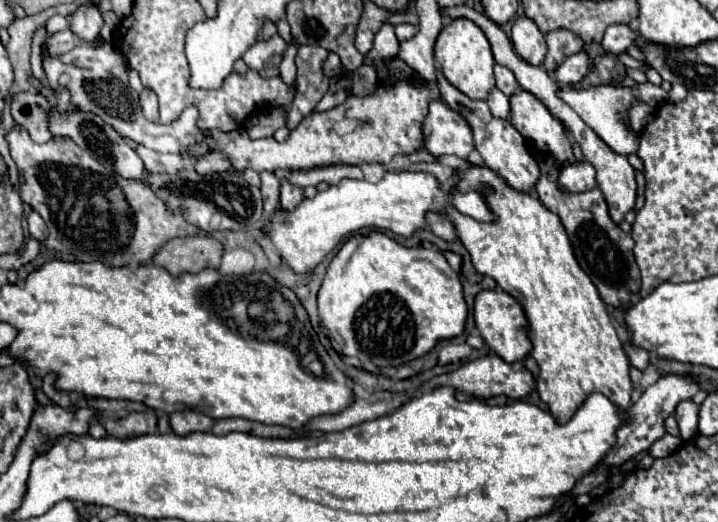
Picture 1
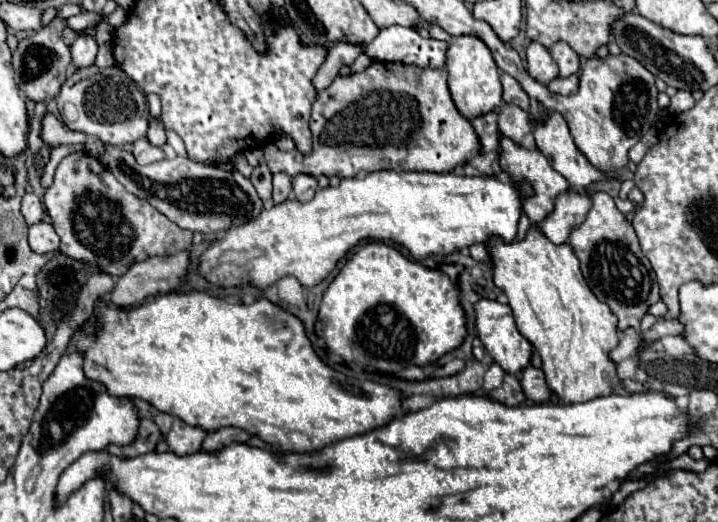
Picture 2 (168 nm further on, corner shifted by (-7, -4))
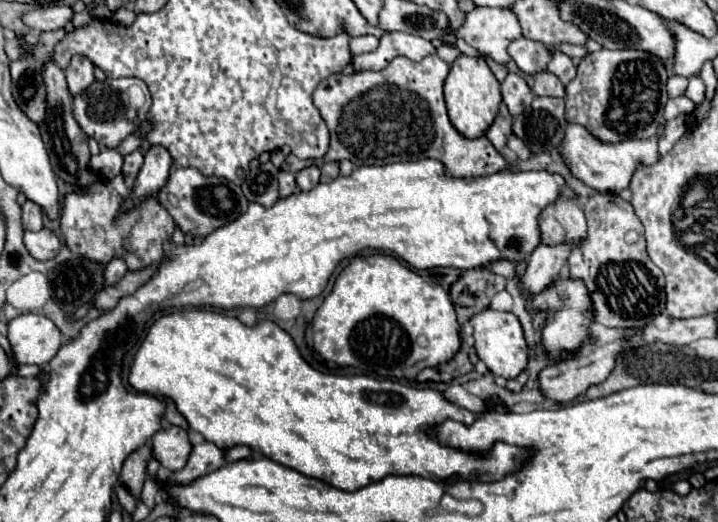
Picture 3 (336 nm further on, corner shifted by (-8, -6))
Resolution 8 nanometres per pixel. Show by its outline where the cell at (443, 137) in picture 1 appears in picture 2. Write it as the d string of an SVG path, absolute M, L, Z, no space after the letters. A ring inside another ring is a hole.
M488 112L482 116L476 116L470 120L470 124L476 130L476 136L480 140L480 152L490 154L498 150L498 124L496 124L496 112Z

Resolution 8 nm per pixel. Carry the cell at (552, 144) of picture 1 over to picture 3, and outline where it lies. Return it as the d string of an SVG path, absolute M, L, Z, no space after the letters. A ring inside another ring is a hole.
M567 124L565 138L561 144L561 154L567 160L571 172L583 180L587 186L603 192L603 194L619 194L625 190L631 182L631 176L635 170L643 166L653 166L659 162L659 150L657 150L657 138L645 138L645 140L623 140L623 142L603 142L595 138L585 126L579 124Z

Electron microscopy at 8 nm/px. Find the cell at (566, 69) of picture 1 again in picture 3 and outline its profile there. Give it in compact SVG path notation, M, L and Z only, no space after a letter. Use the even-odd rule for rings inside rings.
M537 96L531 110L513 120L513 134L527 144L531 154L539 154L561 146L565 126L563 98Z

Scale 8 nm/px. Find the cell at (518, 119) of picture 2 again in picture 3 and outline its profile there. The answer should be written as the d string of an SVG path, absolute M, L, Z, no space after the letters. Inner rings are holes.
M511 134L509 136L509 142L507 142L507 146L519 156L519 160L527 160L529 156L531 156L531 152L527 150L527 146L525 146L525 142L523 140L519 140L515 134Z

